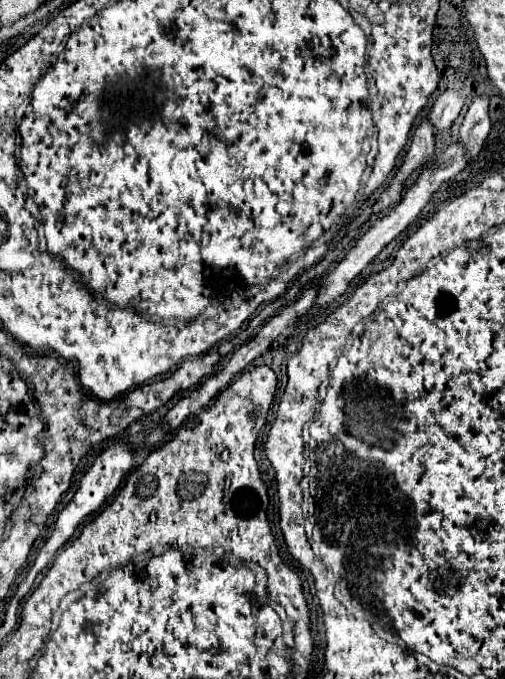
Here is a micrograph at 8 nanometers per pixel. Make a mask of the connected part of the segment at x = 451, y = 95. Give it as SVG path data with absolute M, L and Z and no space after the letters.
M453 90L441 92L441 96L435 100L433 110L429 114L429 120L431 120L433 128L435 128L435 134L443 134L453 126L453 122L457 120L457 116L459 116L459 112L463 108L463 102L465 100Z

